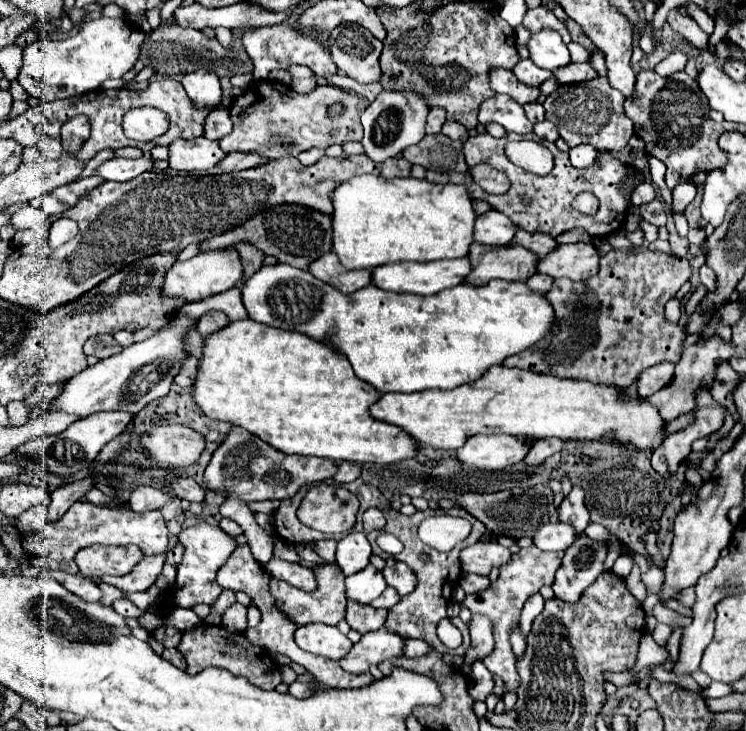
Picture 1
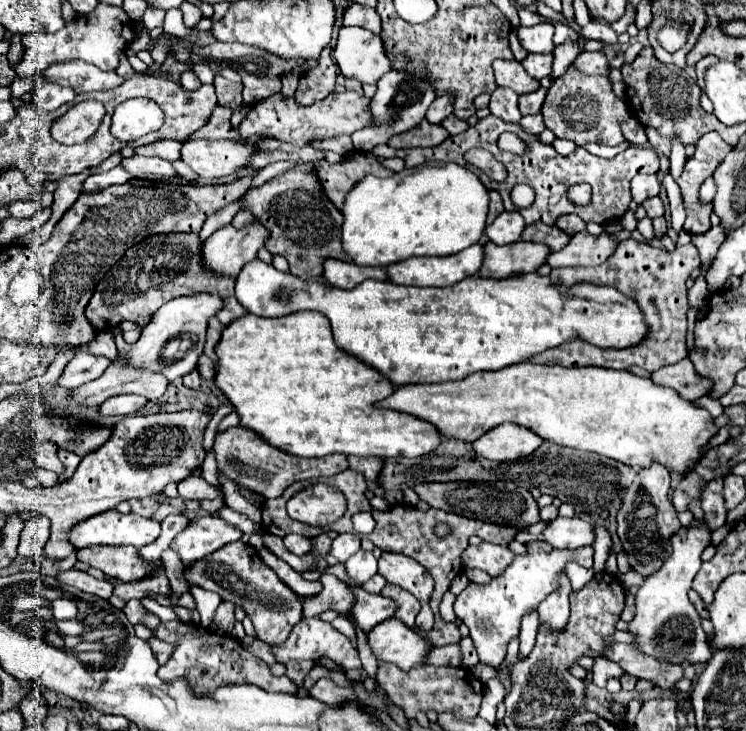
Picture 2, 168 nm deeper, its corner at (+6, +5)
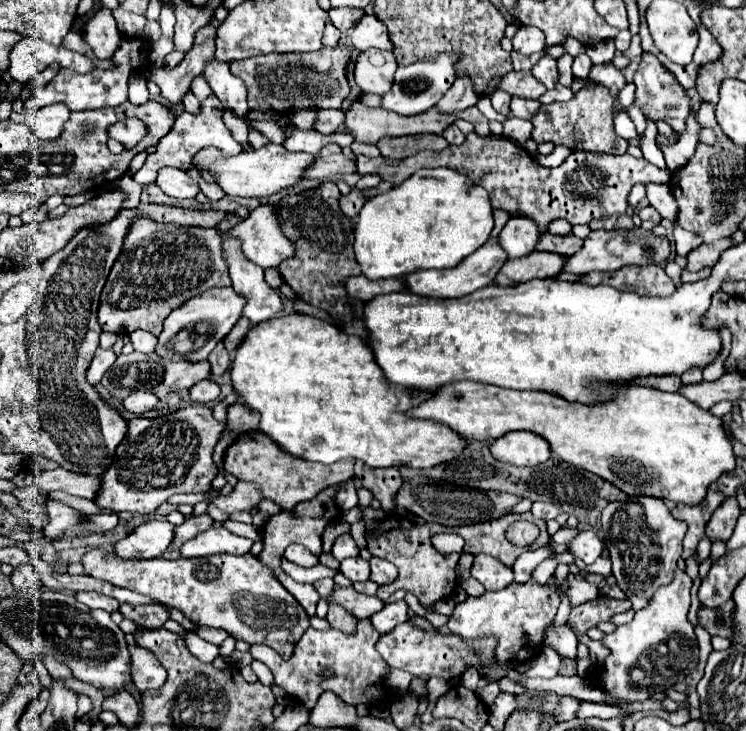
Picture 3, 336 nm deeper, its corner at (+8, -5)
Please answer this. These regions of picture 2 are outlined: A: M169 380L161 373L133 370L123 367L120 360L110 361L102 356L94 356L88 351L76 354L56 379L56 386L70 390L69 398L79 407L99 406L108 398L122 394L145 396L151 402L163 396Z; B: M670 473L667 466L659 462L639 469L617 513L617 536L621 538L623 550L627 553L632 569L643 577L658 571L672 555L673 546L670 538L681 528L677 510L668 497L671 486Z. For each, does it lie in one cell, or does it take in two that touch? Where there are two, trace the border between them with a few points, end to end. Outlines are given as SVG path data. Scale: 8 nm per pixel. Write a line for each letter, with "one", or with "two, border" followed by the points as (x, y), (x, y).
A: two, border (111, 362), (98, 377), (70, 390)
B: one

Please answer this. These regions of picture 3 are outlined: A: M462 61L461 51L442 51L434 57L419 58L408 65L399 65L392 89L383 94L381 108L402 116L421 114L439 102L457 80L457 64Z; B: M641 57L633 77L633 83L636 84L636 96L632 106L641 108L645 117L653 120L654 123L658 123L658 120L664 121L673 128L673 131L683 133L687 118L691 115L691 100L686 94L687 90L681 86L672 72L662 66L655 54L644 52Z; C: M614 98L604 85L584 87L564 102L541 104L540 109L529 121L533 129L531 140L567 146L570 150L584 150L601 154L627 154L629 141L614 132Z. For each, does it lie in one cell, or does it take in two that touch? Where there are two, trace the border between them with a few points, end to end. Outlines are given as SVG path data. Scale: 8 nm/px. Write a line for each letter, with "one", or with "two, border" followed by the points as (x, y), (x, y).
A: one
B: one
C: one

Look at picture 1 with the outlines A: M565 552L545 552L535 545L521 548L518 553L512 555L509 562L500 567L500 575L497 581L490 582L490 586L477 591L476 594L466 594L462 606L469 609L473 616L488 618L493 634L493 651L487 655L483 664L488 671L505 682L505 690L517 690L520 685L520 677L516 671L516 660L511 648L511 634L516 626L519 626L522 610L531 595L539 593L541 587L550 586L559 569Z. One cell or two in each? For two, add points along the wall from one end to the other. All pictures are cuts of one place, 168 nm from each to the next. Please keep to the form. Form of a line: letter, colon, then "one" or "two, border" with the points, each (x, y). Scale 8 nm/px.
A: one

